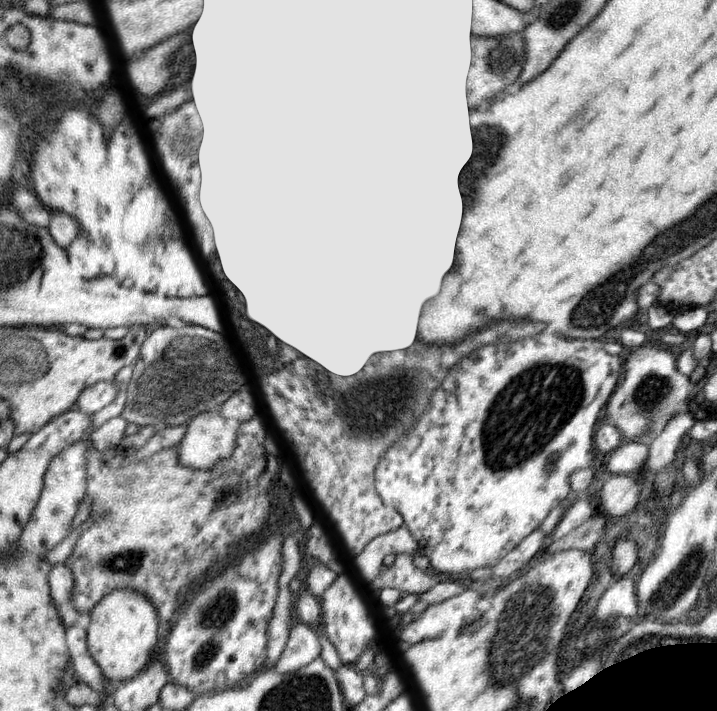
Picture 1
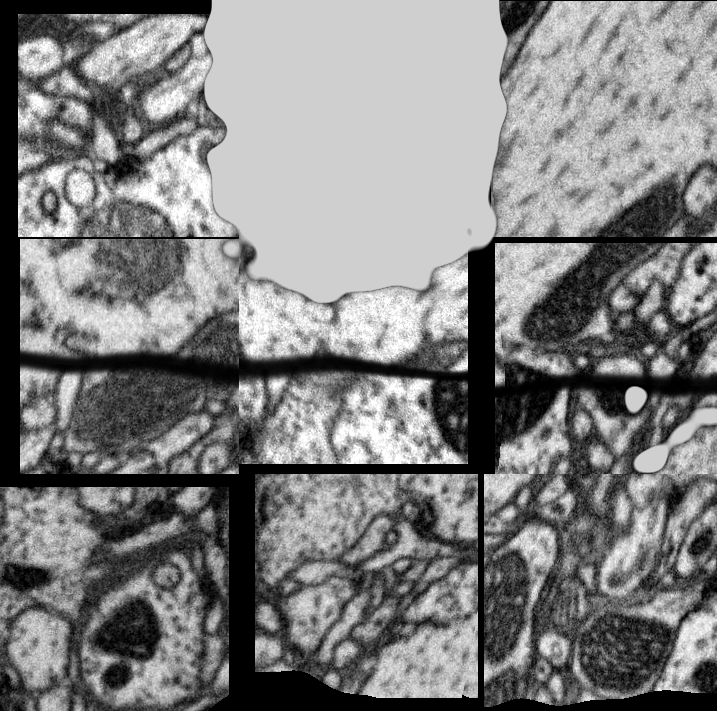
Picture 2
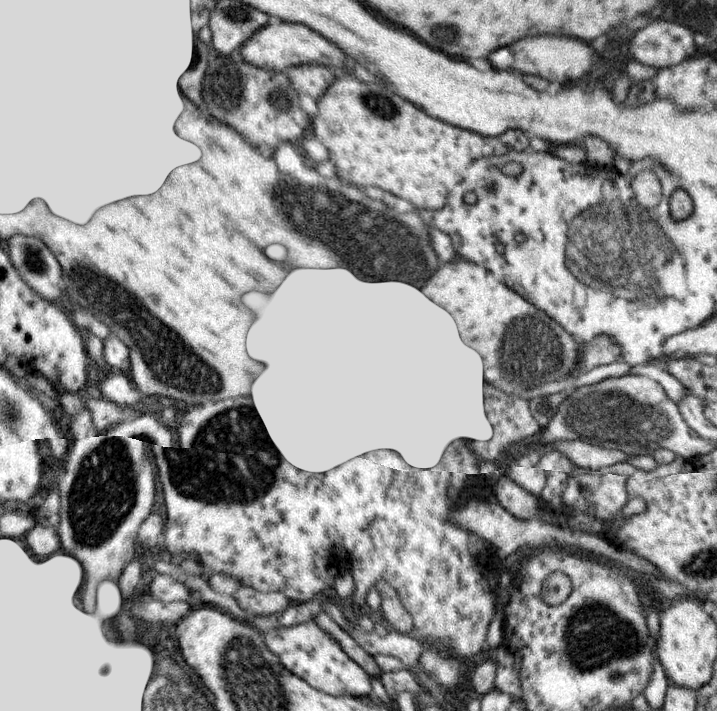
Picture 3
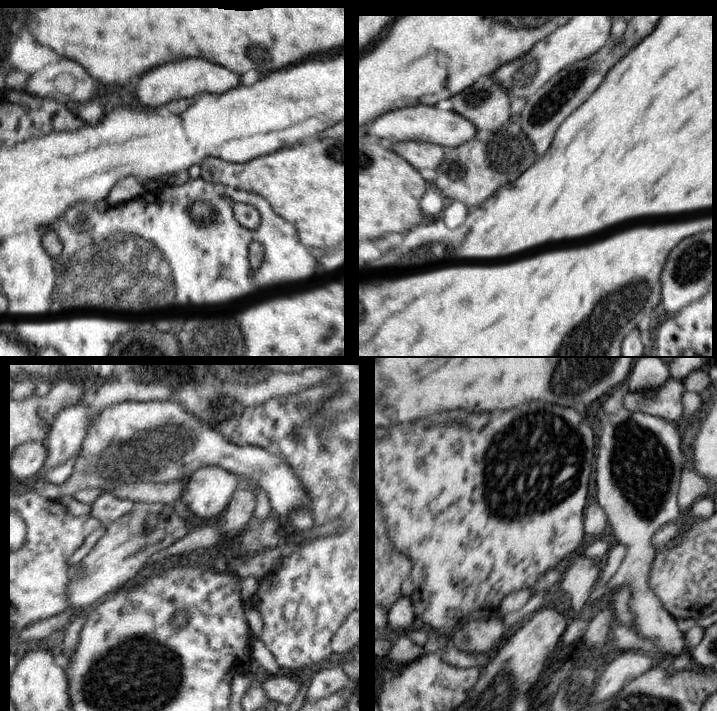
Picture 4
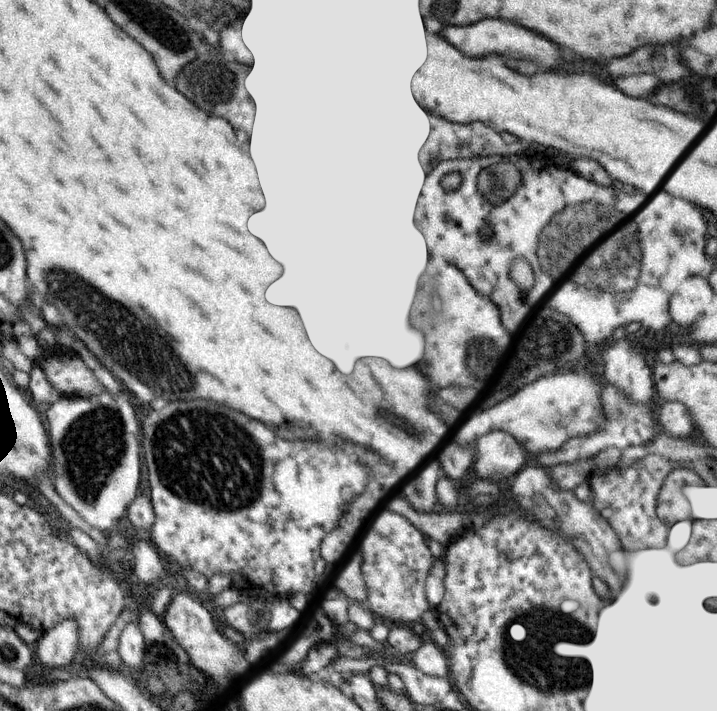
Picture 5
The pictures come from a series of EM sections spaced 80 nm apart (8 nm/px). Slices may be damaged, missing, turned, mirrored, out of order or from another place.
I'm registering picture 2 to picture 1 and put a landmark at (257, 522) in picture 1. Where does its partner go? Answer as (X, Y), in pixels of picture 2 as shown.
(160, 557)

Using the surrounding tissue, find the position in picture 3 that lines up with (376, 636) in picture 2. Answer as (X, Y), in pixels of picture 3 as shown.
(393, 705)

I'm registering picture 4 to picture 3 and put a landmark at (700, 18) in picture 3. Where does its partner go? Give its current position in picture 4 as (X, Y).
(15, 57)

